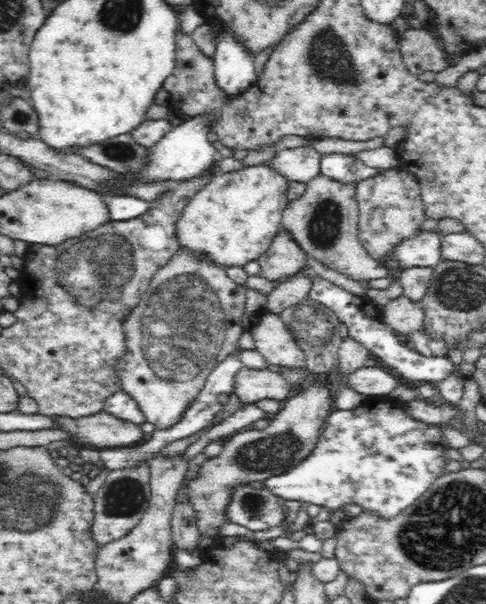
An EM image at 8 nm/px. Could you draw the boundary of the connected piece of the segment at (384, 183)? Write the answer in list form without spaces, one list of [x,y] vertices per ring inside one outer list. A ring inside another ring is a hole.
[[[387,169],[356,184],[356,201],[359,207],[358,239],[372,259],[385,264],[394,258],[394,250],[401,242],[415,240],[422,233],[421,224],[427,220],[420,185],[407,172]]]

